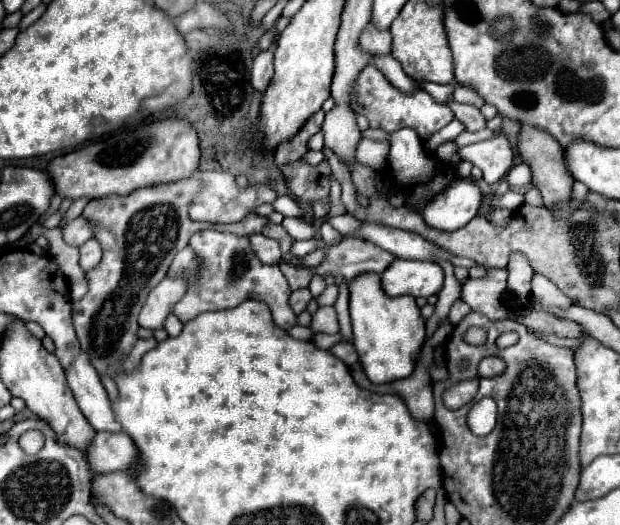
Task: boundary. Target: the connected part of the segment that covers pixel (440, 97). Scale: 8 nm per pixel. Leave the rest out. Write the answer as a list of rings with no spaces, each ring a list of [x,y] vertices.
[[[418,81],[418,85],[440,103],[446,103],[448,97],[452,97],[452,93],[454,93],[452,85],[438,85],[438,83],[430,83],[430,81]]]

